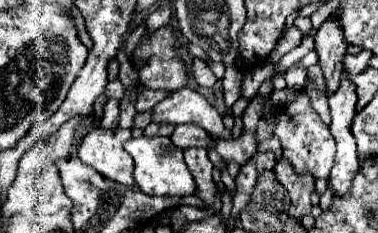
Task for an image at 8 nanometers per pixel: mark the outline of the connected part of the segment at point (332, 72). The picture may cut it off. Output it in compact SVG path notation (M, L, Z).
M326 19L324 25L318 29L314 37L314 51L318 53L318 63L322 67L326 95L332 95L340 85L342 57L346 55L346 45L342 43L342 29L338 29L338 25L334 25L330 19Z

